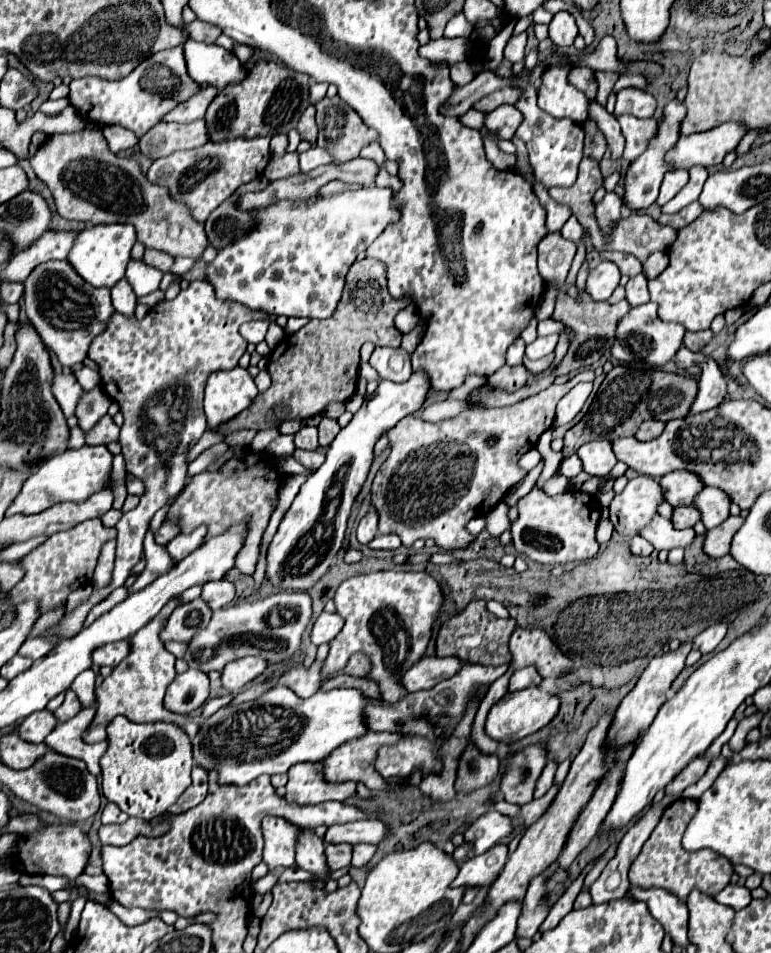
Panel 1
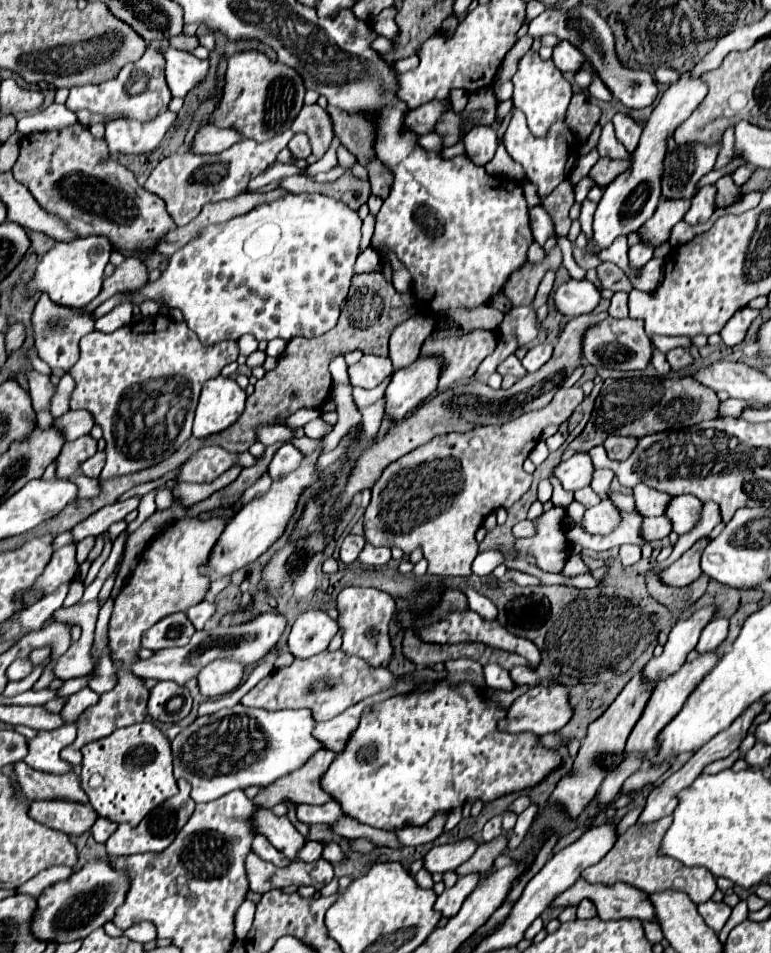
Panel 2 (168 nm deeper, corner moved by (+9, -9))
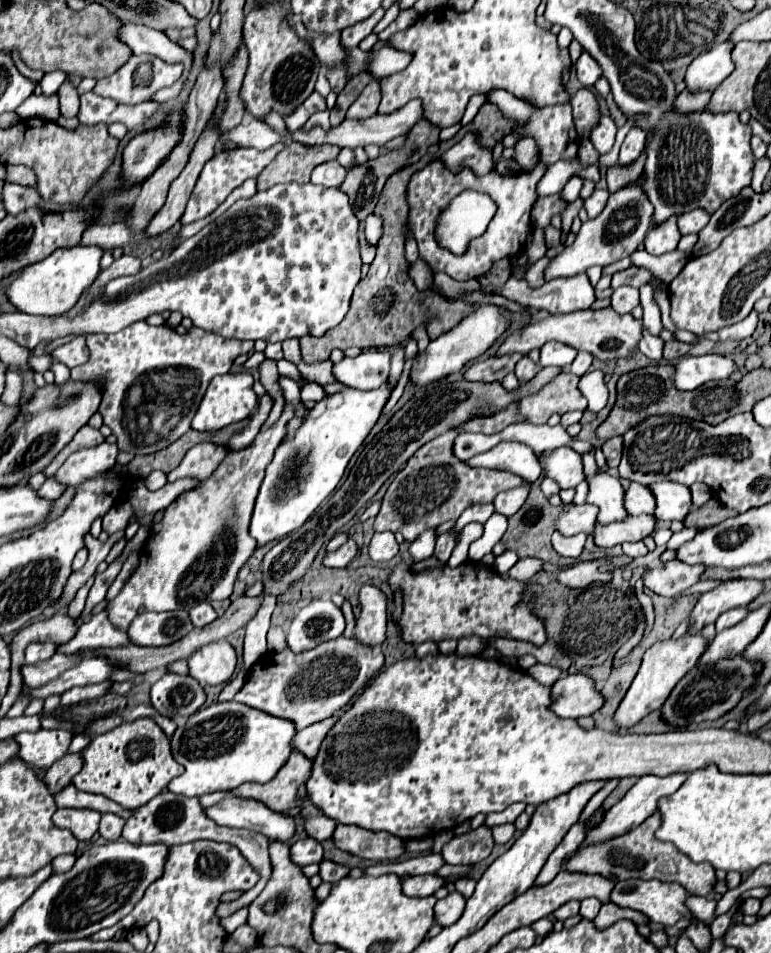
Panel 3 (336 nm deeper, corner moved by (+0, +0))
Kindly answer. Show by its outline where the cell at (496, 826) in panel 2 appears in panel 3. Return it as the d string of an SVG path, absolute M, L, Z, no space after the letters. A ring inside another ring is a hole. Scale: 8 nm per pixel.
M499 824L499 826L493 826L491 830L493 830L495 842L499 842L499 844L505 844L515 834L515 826L513 824Z

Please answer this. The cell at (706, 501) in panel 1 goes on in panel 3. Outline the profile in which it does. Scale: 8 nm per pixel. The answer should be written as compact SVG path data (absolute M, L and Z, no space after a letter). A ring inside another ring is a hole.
M661 482L661 484L651 484L649 488L657 500L657 508L655 508L657 520L669 520L669 522L685 520L685 516L693 508L689 486Z

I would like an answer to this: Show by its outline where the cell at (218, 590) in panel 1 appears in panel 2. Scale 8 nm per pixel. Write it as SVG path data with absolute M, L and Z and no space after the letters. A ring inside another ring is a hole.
M202 601L202 603L194 605L192 609L188 609L188 611L186 611L186 617L192 621L192 625L194 625L196 631L202 631L204 625L206 625L206 621L212 617L214 609L216 609L214 603L210 603L210 601Z

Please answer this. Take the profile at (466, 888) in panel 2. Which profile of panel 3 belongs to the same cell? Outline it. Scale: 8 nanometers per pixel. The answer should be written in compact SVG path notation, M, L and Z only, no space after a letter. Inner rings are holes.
M453 890L445 898L437 900L437 904L435 904L437 924L451 926L453 922L457 922L459 916L463 914L463 910L465 910L465 902L467 902L467 898L457 890Z

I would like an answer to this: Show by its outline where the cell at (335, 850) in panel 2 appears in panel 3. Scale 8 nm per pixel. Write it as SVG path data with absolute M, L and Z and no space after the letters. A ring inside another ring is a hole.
M309 816L305 828L307 828L307 834L309 836L313 836L319 842L325 842L325 840L331 840L333 838L335 826L337 826L337 822L331 820L331 818L327 818L327 816L319 816L319 818Z

